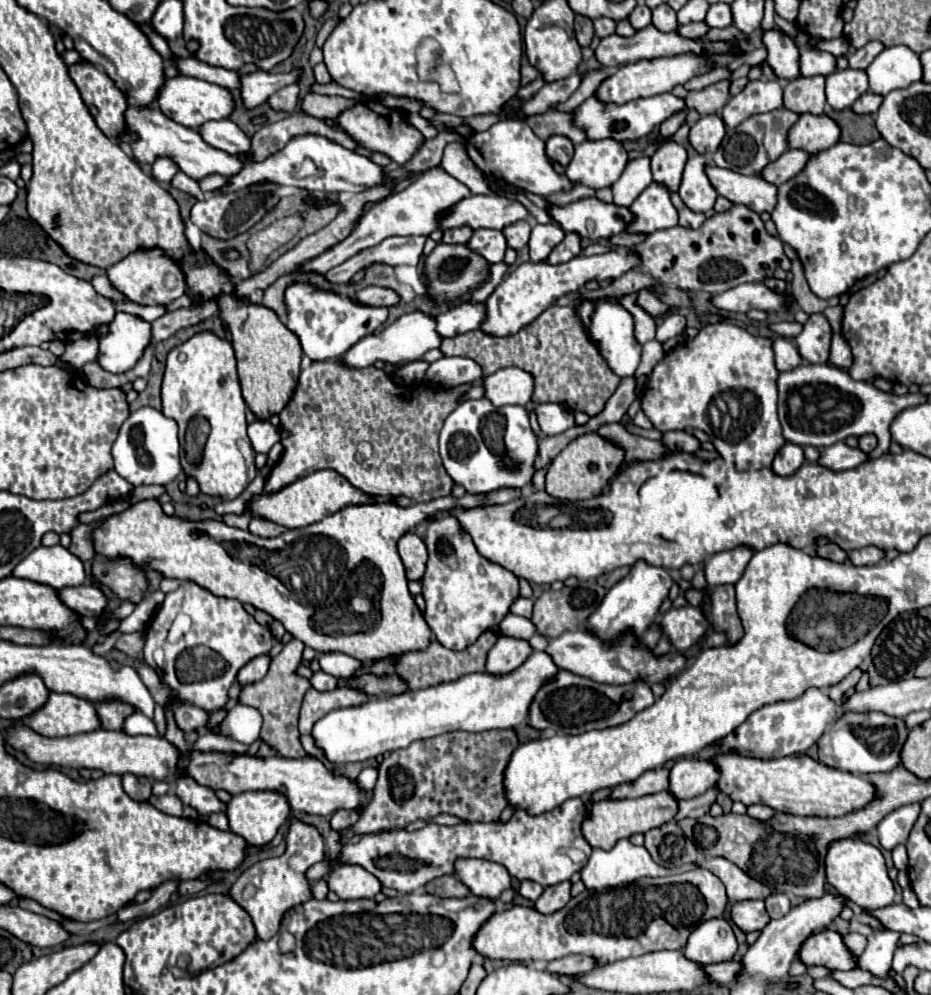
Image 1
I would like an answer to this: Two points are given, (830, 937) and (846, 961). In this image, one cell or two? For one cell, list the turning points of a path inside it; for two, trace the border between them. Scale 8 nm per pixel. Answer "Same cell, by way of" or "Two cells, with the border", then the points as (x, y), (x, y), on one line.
Same cell, by way of (837, 949)

